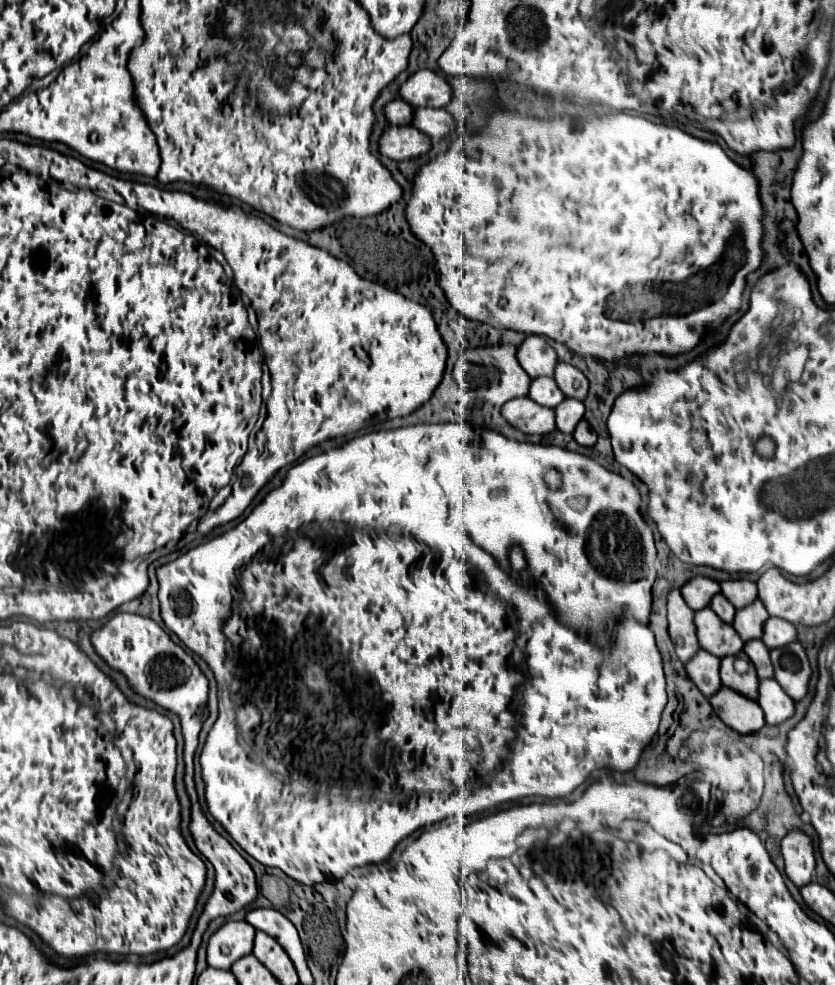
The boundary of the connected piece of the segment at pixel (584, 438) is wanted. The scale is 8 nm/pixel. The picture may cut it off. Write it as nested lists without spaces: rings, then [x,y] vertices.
[[[581,420],[573,432],[573,438],[581,444],[581,446],[593,446],[597,442],[597,434],[593,432],[593,428],[589,426],[587,420]]]

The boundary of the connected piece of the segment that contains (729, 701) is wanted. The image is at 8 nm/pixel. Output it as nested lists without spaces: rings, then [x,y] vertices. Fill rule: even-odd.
[[[721,688],[709,698],[717,716],[739,734],[753,734],[765,726],[765,716],[755,700],[749,700],[729,688]]]

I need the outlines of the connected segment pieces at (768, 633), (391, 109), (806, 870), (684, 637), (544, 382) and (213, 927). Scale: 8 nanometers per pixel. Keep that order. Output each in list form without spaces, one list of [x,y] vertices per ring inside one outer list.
[[[769,618],[765,622],[765,632],[763,632],[763,638],[761,638],[771,650],[773,648],[781,648],[785,644],[791,644],[791,642],[797,642],[797,628],[783,620],[783,618]]]
[[[393,100],[391,104],[387,104],[385,108],[385,116],[391,124],[399,124],[399,126],[409,126],[413,122],[413,106],[405,104],[405,100]]]
[[[799,828],[787,832],[781,840],[781,852],[785,858],[785,872],[795,882],[795,886],[805,886],[811,882],[815,872],[815,854],[811,836]]]
[[[671,590],[667,596],[667,610],[669,610],[669,634],[675,644],[675,652],[681,662],[689,662],[697,650],[701,650],[697,640],[697,628],[693,624],[695,612],[687,606],[679,590]]]
[[[541,376],[531,382],[529,398],[537,400],[537,404],[555,408],[557,404],[561,404],[565,400],[565,394],[561,392],[561,388],[557,388],[557,382],[551,376],[545,376],[545,378]]]
[[[213,920],[209,924],[208,929],[206,930],[206,932],[202,937],[201,946],[199,947],[199,950],[197,953],[197,960],[199,960],[199,952],[206,952],[207,945],[212,934],[215,933],[219,929],[219,927],[221,927],[224,923],[225,923],[225,920]]]

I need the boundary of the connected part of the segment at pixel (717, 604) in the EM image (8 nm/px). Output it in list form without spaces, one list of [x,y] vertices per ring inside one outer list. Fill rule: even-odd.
[[[717,594],[713,600],[711,600],[711,610],[723,620],[723,622],[727,622],[727,624],[731,624],[733,622],[733,616],[735,616],[735,606],[733,604],[729,604],[729,600],[725,600],[725,596],[723,594]]]

